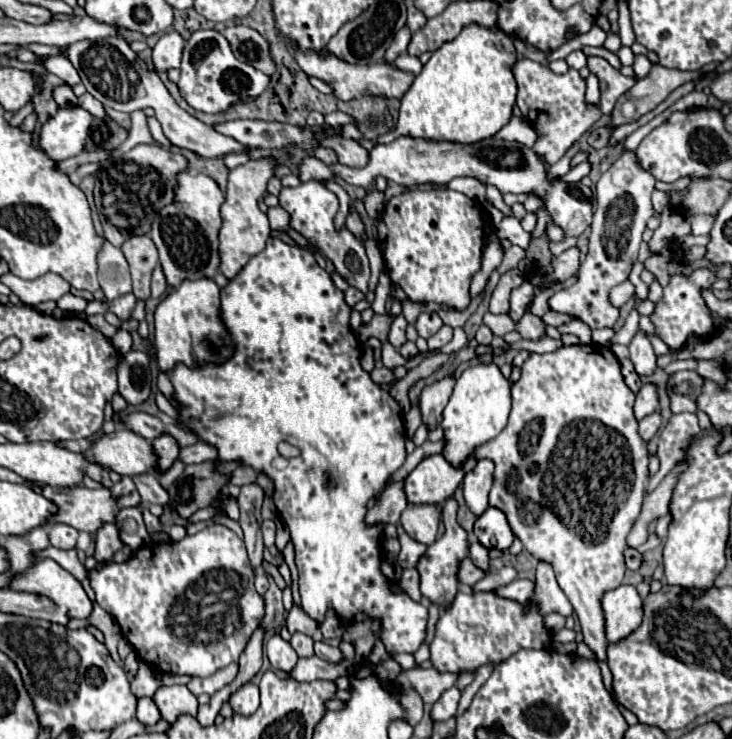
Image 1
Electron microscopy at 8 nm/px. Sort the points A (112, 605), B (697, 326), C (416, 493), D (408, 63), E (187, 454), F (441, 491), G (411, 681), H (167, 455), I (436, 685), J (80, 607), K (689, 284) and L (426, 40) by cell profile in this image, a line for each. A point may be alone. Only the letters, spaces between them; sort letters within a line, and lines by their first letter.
A
B K
C F
D
E
G I
H
J
L

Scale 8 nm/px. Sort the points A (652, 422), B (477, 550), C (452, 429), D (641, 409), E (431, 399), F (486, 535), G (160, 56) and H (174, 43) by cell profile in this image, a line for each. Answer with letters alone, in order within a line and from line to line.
A
B
C
D
E
F
G H

